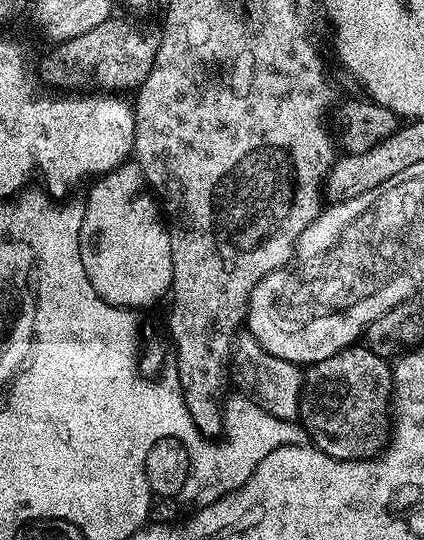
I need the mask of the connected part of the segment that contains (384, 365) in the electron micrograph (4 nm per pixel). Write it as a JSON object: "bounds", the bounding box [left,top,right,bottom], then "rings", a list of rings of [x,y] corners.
{"bounds":[299,347,394,461],"rings":[[[350,347],[341,353],[331,355],[331,359],[323,359],[318,365],[310,365],[304,370],[303,385],[307,390],[307,395],[302,396],[301,399],[301,412],[299,414],[300,424],[303,426],[306,434],[310,438],[313,437],[326,437],[325,442],[320,442],[319,447],[329,457],[335,458],[337,461],[367,461],[378,456],[384,450],[385,446],[389,444],[391,436],[391,402],[394,400],[393,391],[393,371],[390,362],[386,358],[375,355],[368,347]]]}

